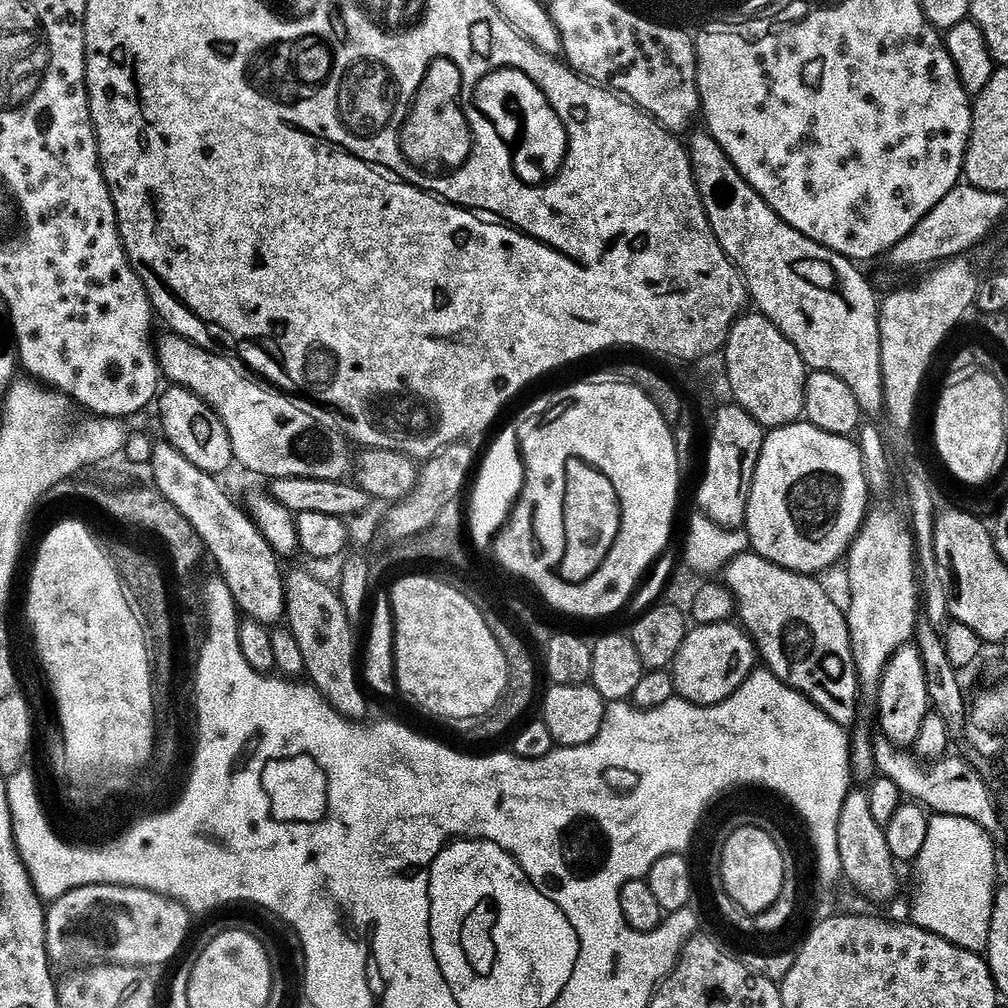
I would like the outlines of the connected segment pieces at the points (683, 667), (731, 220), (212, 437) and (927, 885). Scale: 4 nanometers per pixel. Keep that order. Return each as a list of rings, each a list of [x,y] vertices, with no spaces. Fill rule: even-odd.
[[[739,623],[701,624],[693,627],[670,665],[672,684],[676,687],[675,695],[701,708],[720,704],[739,690],[757,664],[755,643]]]
[[[707,130],[695,132],[693,131],[691,133],[691,136],[693,135],[692,141],[687,141],[686,147],[688,157],[692,160],[692,175],[696,178],[696,189],[700,192],[700,201],[704,203],[704,213],[710,222],[714,238],[718,238],[718,242],[729,260],[740,269],[740,274],[744,278],[751,303],[753,305],[756,303],[760,307],[757,308],[759,315],[766,317],[795,346],[800,356],[806,357],[806,364],[809,369],[818,372],[829,372],[838,378],[842,378],[842,382],[846,382],[846,386],[850,386],[850,390],[854,390],[854,398],[858,398],[858,406],[865,417],[876,416],[879,412],[881,415],[885,411],[885,406],[884,379],[882,378],[882,350],[880,349],[880,300],[878,299],[878,295],[876,296],[875,290],[872,289],[871,282],[856,269],[859,267],[853,261],[849,260],[847,256],[838,254],[834,250],[830,250],[826,246],[822,246],[818,242],[806,238],[801,232],[790,227],[782,218],[778,218],[776,211],[744,181],[742,174],[738,174],[734,162],[730,162],[730,158],[722,150],[722,146],[718,146],[718,142],[710,133]]]
[[[168,386],[158,397],[160,404],[160,424],[164,427],[163,439],[177,448],[199,470],[213,474],[223,474],[234,463],[230,434],[218,418],[218,414],[198,394],[188,388]]]
[[[936,814],[931,819],[926,824],[922,850],[914,860],[916,872],[920,875],[920,889],[917,890],[916,901],[912,904],[911,923],[934,933],[935,936],[941,936],[951,944],[957,944],[959,948],[979,949],[979,944],[981,947],[988,938],[998,880],[995,875],[988,874],[988,884],[968,884],[968,874],[965,872],[992,870],[988,868],[996,864],[993,837],[979,822],[970,823],[965,816]],[[952,876],[956,876],[956,884],[952,884]]]

